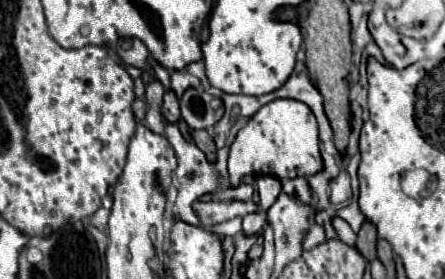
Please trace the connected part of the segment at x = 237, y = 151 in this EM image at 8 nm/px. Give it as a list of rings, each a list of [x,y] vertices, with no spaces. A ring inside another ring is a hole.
[[[274,99],[250,117],[230,147],[230,185],[238,185],[244,175],[274,175],[278,179],[308,177],[322,169],[318,123],[310,107],[294,99]]]

